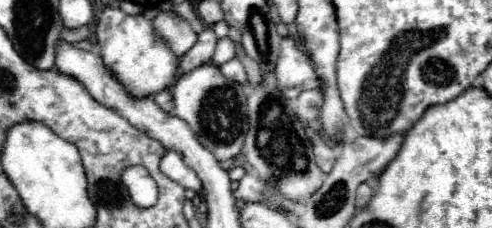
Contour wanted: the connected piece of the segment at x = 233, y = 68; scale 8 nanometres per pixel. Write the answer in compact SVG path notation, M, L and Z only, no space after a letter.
M232 59L232 61L224 63L220 67L220 73L226 79L232 79L234 83L240 83L242 87L248 87L248 75L246 75L246 71L244 71L244 67L242 67L242 63L238 59Z

